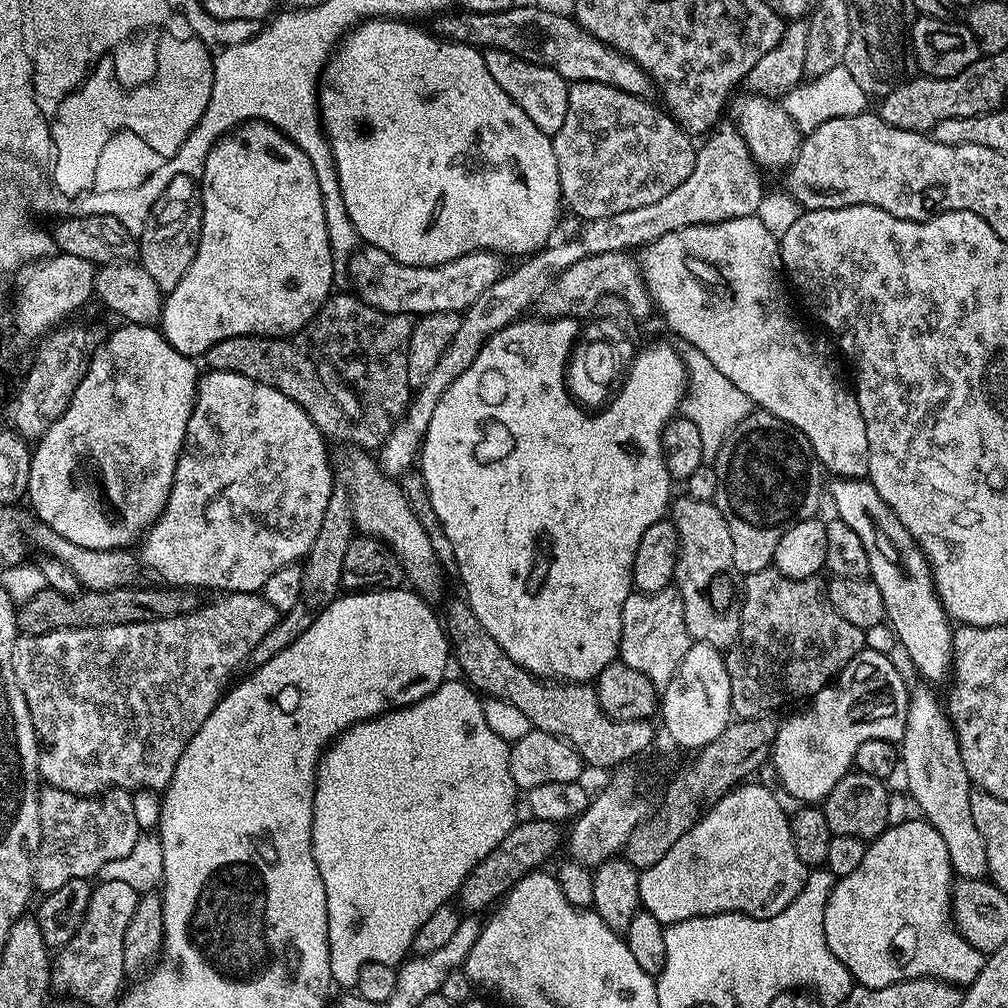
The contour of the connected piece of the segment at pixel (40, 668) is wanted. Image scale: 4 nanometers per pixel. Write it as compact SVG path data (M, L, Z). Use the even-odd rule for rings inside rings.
M233 592L221 595L213 604L205 603L195 612L187 612L181 616L166 616L157 620L134 622L133 624L111 624L101 628L63 628L57 632L47 632L41 636L17 635L14 646L14 674L18 678L18 686L26 698L26 706L30 710L32 725L36 738L40 742L40 778L45 785L63 792L73 792L75 796L89 798L99 797L109 790L133 790L132 788L149 788L156 794L163 793L172 780L174 770L178 766L178 758L182 750L191 740L196 739L198 726L210 718L216 703L220 701L229 687L232 675L240 663L247 661L251 651L258 646L268 631L278 621L278 613L270 606L263 595L250 592Z

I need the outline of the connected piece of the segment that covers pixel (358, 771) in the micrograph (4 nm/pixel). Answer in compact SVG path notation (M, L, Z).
M445 679L429 696L413 704L407 704L405 708L394 708L372 720L361 720L359 724L353 724L345 732L339 733L321 755L316 770L312 853L318 866L318 874L322 874L322 886L326 886L330 970L333 981L337 985L341 984L344 990L355 989L362 966L370 962L399 965L413 947L416 931L440 906L449 903L454 894L459 893L460 884L467 878L470 870L478 861L486 858L486 854L490 854L490 850L494 850L494 846L498 846L498 842L502 842L502 838L506 838L506 834L510 834L510 830L518 822L518 789L508 770L509 745L486 724L481 697L463 679L452 679Z

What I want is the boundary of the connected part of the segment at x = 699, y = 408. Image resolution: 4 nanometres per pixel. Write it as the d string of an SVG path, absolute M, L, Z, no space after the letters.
M687 347L682 354L684 361L687 388L681 403L682 414L694 422L694 426L701 435L702 458L705 464L713 465L718 450L725 438L732 432L734 426L753 411L752 400L746 398L742 390L726 378L721 371L701 351L694 347Z

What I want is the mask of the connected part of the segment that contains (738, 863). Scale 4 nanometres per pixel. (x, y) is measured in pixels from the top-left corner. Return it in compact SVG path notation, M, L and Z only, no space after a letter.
M741 783L717 799L658 862L640 872L643 911L658 918L660 924L677 924L699 916L717 916L720 912L742 912L767 920L786 910L790 899L788 884L799 886L804 883L806 865L794 850L789 813L784 813L779 798L770 789L752 783Z

